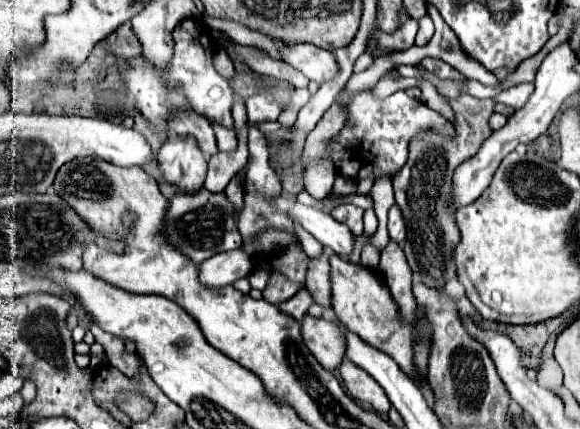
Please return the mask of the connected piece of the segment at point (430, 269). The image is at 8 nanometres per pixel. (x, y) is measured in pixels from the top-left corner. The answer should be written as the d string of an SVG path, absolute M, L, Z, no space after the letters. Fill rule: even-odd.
M459 94L453 100L447 100L455 112L453 128L457 130L457 138L441 138L439 134L417 134L409 144L409 158L405 166L393 178L395 202L401 208L407 224L407 240L405 240L405 256L407 262L429 288L441 288L447 280L455 278L453 264L453 248L459 242L459 228L455 224L455 214L449 208L449 192L453 184L453 172L459 164L469 160L485 138L489 138L489 116L493 114L495 100L477 100L469 94Z

